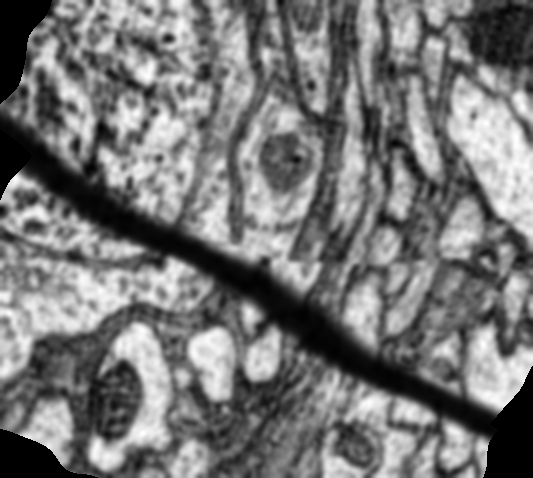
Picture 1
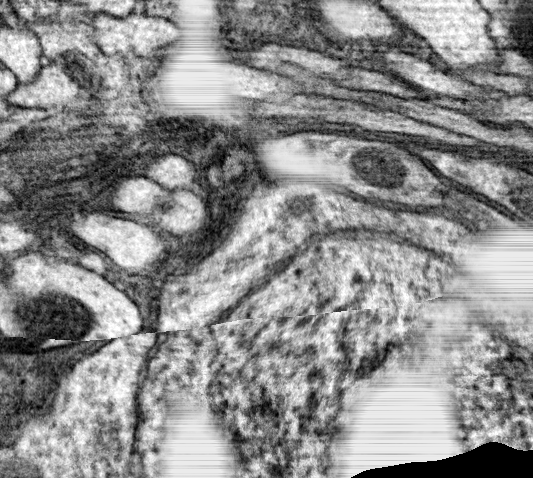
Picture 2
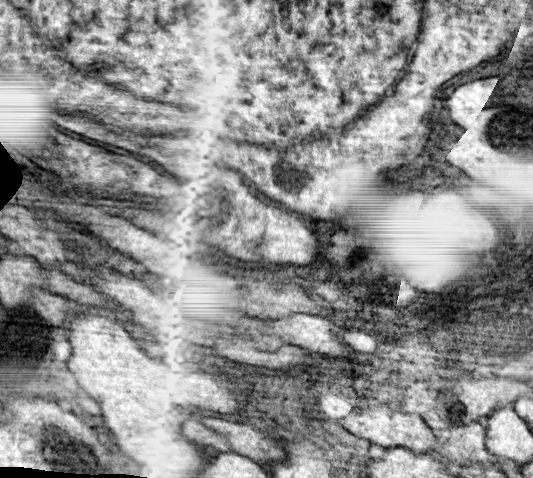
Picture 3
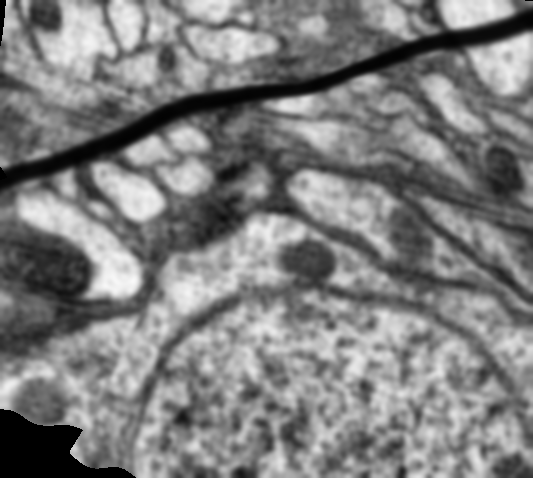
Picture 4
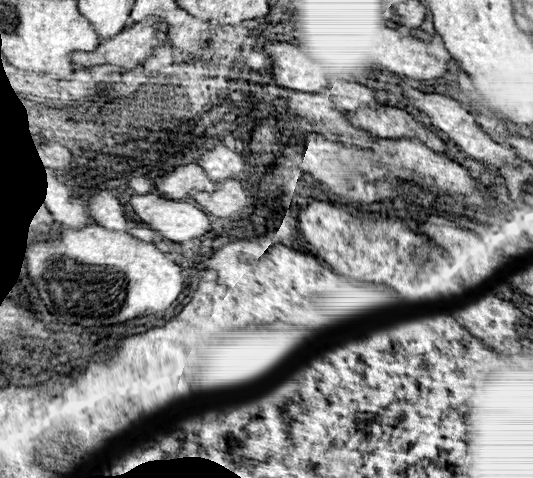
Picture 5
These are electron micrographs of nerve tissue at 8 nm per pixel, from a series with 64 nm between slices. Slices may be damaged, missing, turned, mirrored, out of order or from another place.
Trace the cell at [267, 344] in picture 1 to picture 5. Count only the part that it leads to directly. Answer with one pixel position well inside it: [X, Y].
[175, 185]

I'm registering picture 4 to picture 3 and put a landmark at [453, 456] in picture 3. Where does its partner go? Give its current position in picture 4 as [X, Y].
[172, 14]

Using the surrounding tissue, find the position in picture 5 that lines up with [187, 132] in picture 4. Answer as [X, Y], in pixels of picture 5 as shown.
[225, 158]

